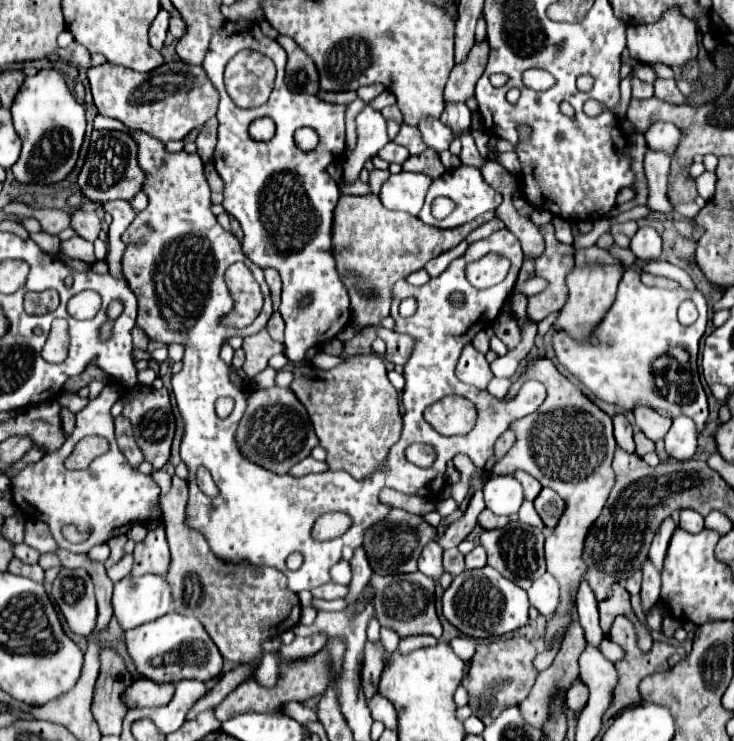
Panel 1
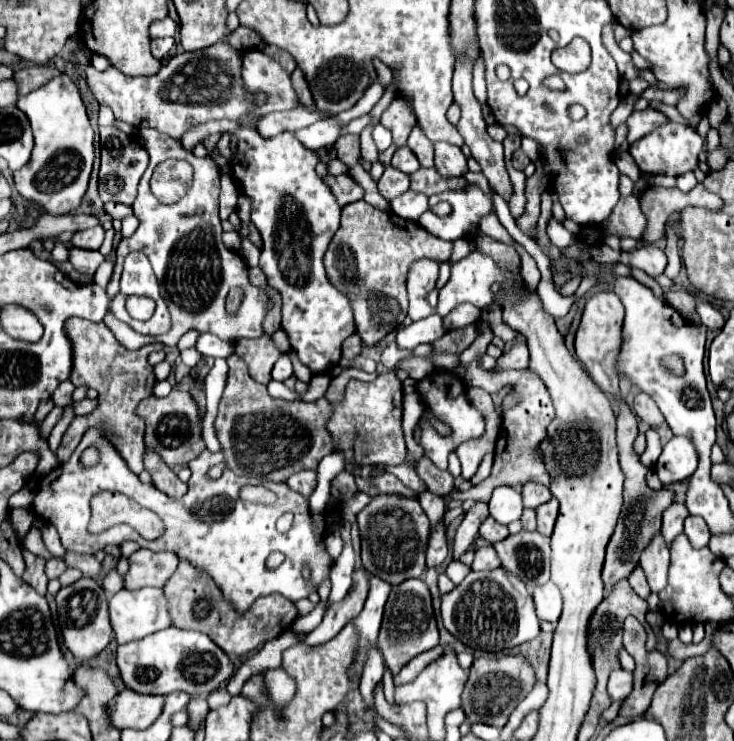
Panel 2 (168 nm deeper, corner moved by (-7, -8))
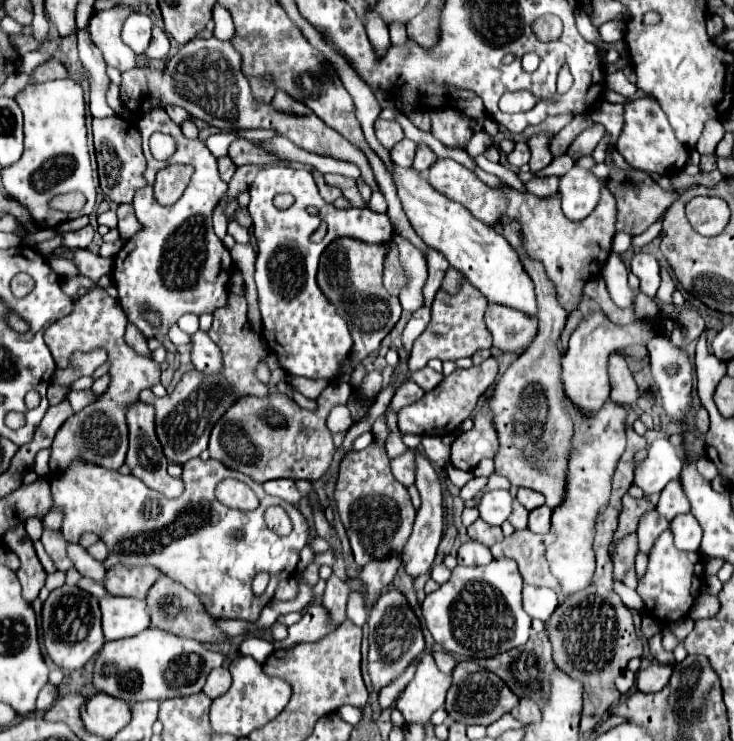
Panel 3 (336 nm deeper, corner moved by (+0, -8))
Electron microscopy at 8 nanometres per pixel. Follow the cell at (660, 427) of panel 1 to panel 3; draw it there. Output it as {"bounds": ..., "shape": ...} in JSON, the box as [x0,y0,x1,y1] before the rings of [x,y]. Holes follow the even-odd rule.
{"bounds":[608,351,640,405],"shape":[[[616,351],[608,357],[608,373],[610,373],[610,385],[612,385],[610,399],[616,403],[622,403],[622,405],[634,405],[640,393],[638,393],[634,377],[628,369],[626,359]]]}

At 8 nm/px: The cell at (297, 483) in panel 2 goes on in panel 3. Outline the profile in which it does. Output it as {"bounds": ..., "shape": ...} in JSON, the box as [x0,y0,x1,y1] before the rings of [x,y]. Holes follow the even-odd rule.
{"bounds":[264,479,300,505],"shape":[[[272,479],[272,481],[266,481],[264,483],[264,491],[268,495],[284,499],[290,505],[298,505],[298,501],[300,501],[300,493],[298,493],[298,489],[296,489],[292,479]]]}

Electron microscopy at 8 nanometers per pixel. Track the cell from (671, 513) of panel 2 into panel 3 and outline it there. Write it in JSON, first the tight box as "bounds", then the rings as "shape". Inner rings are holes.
{"bounds":[656,477,690,521],"shape":[[[680,477],[672,479],[662,495],[660,495],[660,501],[658,501],[658,507],[656,507],[668,521],[672,521],[678,513],[684,513],[684,511],[690,511],[690,501],[680,485]]]}

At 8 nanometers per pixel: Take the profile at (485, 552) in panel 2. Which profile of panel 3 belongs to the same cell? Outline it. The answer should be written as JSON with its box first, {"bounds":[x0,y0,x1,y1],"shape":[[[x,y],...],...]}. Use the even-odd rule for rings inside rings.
{"bounds":[458,541,492,565],"shape":[[[468,541],[458,549],[458,565],[488,565],[492,553],[488,547],[476,541]]]}

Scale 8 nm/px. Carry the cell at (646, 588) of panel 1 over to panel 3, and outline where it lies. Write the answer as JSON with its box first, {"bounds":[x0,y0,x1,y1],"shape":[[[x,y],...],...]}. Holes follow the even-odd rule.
{"bounds":[638,509,670,553],"shape":[[[656,509],[644,513],[644,517],[640,519],[640,525],[638,525],[638,547],[640,547],[640,551],[648,553],[652,549],[656,537],[662,531],[666,531],[668,525],[670,523]]]}

